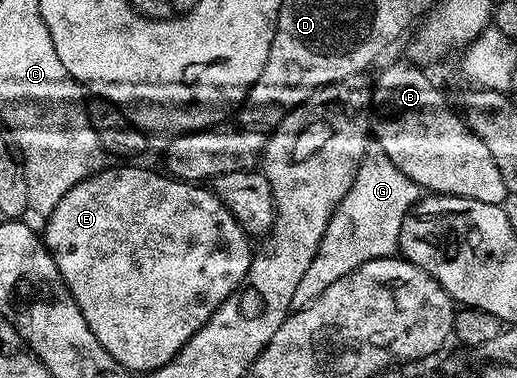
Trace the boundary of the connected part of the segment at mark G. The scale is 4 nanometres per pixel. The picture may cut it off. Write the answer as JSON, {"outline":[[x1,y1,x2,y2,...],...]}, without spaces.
{"outline":[[374,138,368,139,367,149,361,158,361,166,357,170,357,178,353,178,353,186,349,186,349,194,345,194,345,198,341,198,341,202,337,206,337,210,333,214,333,218,329,222,329,226,325,226,325,234,321,238,321,242,317,246,317,254,313,258,313,262,309,262,309,270,305,270,305,275,301,277,301,282,297,285,300,294,318,294,329,290,329,286,333,286,333,282,337,282,341,278,345,278,345,274,349,274,353,270,357,270,357,266,361,266,370,260,377,258,385,258,386,256,394,256,399,252,399,235,401,234,401,226,406,222,407,217,411,215,417,201,420,199,421,192,418,187,412,185,409,178,405,178,405,174,401,174,401,170,397,170,397,166,393,166,393,162,389,162,389,154,385,154,385,150,381,150,381,146]]}

